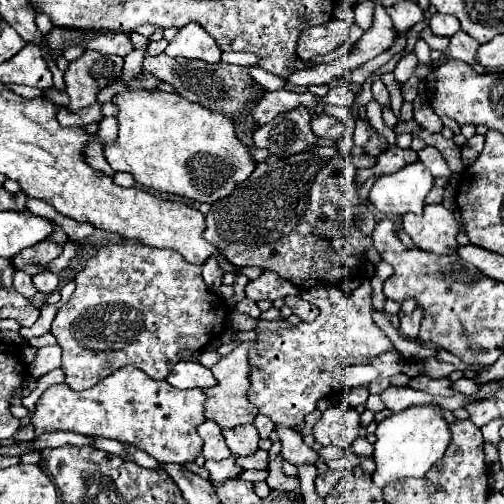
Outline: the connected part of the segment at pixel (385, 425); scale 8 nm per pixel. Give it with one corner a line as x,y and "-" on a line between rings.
422,404
408,408
400,414
392,414
390,418
382,420
376,430
374,444
376,472
372,474
372,482
378,488
384,488
388,484
402,482
404,478
422,478
444,456
448,444
450,444
448,422
432,406

